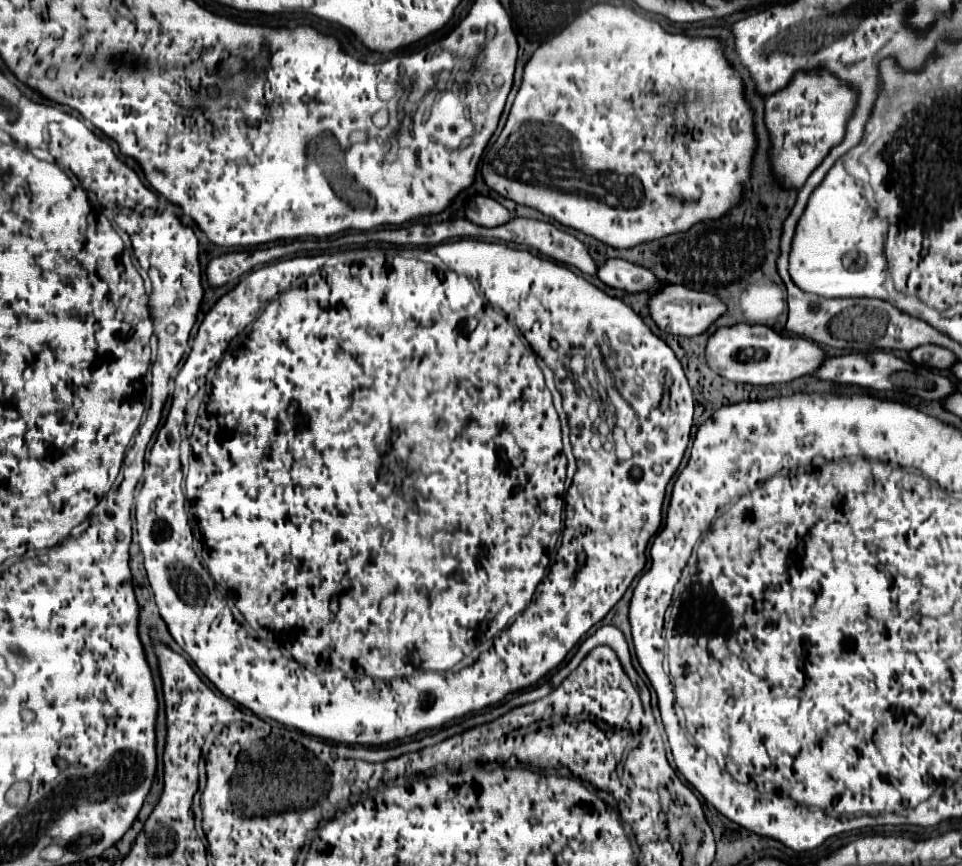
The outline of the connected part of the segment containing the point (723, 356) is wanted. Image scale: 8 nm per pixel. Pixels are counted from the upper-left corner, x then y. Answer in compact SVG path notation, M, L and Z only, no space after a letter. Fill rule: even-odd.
M739 323L717 329L707 343L707 365L721 377L737 383L775 385L813 375L823 365L827 351L805 337L785 337L767 325Z

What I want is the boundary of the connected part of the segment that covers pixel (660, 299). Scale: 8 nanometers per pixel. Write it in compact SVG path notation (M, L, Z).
M667 285L659 295L651 297L649 311L651 311L651 317L657 323L657 327L663 329L665 333L679 335L679 337L695 337L695 335L705 333L721 315L725 315L727 307L719 297L715 297L711 293L693 291L683 285Z

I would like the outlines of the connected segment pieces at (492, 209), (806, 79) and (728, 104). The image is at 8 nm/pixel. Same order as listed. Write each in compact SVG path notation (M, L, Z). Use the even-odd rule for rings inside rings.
M475 195L473 199L469 199L465 213L467 213L469 221L473 221L481 227L505 225L513 217L501 203L497 203L491 197L483 197L483 195Z
M827 67L797 71L787 87L767 97L765 123L773 141L771 163L783 187L801 187L807 181L827 153L843 141L855 107L857 91L835 77Z
M601 1L591 5L587 11L579 13L559 35L545 41L537 49L537 53L529 57L519 93L511 107L509 119L501 131L501 137L495 141L495 145L489 149L489 153L483 159L483 179L499 195L519 205L533 207L539 213L553 217L565 227L577 229L605 245L611 245L613 249L633 249L635 245L651 243L673 233L687 233L699 221L705 219L715 221L725 217L733 209L733 205L737 207L741 203L745 185L749 183L751 177L755 149L757 149L757 135L753 125L753 111L745 99L745 89L739 73L723 55L721 41L667 33L657 21L635 13L629 5L613 5ZM677 105L685 105L687 125L693 141L689 141L689 137L681 137L681 133L677 133L673 127L675 125L673 107ZM693 129L699 129L699 133L695 135Z

